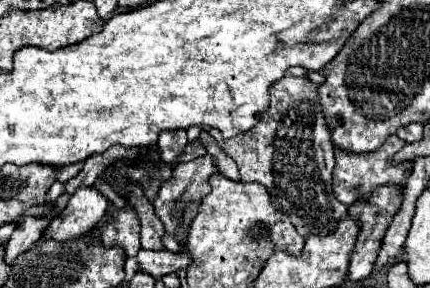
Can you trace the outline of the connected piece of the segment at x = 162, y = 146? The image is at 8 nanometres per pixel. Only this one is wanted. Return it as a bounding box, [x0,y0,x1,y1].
[157,132,187,164]

